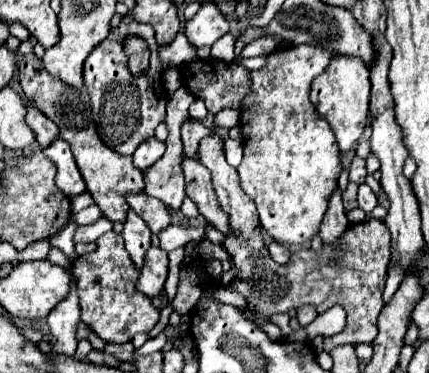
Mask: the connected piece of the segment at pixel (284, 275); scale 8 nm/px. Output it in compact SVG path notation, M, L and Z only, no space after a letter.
M218 133L204 137L200 143L200 163L210 171L212 185L218 195L220 207L228 213L232 229L238 231L238 237L226 237L224 247L232 255L232 263L238 267L240 281L234 281L230 287L242 293L256 311L256 323L266 323L274 313L288 313L288 309L298 309L300 305L314 305L318 314L324 313L332 305L342 305L348 313L346 327L332 337L324 338L324 351L334 349L336 345L358 345L372 343L378 327L376 319L384 307L382 293L386 285L386 269L390 265L390 233L388 227L378 219L366 219L362 223L350 225L340 237L338 245L322 245L320 251L300 249L293 254L287 265L278 265L270 259L268 249L264 247L262 235L258 229L256 207L250 197L242 193L238 183L238 173L224 159L224 141Z

